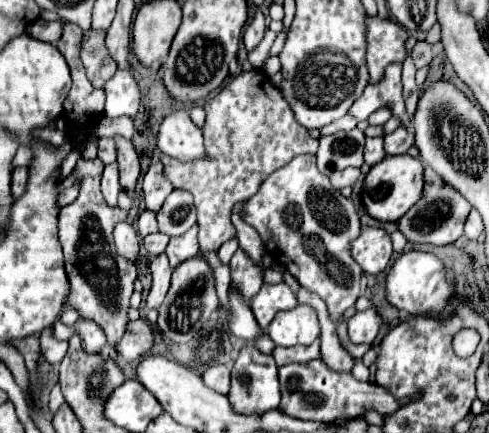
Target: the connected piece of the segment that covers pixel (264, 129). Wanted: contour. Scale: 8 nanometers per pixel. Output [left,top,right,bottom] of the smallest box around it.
[161,70,319,252]

